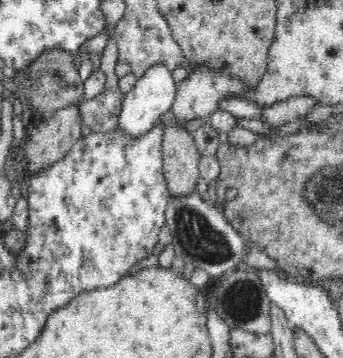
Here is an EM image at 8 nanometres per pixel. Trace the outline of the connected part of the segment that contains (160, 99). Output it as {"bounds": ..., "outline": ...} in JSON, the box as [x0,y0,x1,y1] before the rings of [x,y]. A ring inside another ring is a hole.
{"bounds":[117,64,177,138],"outline":[[[161,64],[152,66],[142,78],[137,79],[134,88],[125,94],[118,117],[117,129],[119,132],[126,133],[130,138],[144,136],[146,132],[150,132],[160,118],[171,110],[176,91],[177,84],[172,79],[172,72]]]}

